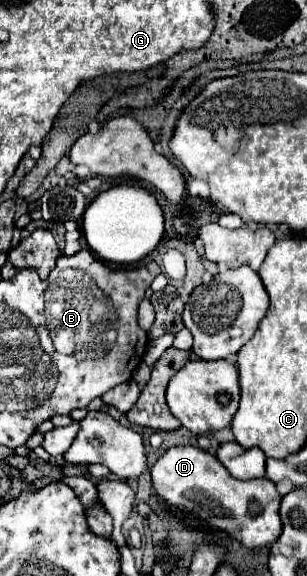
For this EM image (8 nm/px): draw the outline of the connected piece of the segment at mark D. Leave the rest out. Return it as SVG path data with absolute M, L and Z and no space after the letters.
M170 447L152 467L154 491L172 507L194 513L212 529L222 529L248 547L272 545L280 533L280 495L276 485L262 477L252 481L234 479L222 463L200 447Z

